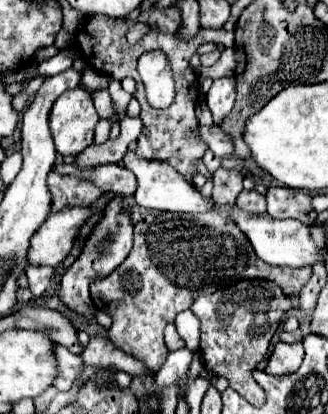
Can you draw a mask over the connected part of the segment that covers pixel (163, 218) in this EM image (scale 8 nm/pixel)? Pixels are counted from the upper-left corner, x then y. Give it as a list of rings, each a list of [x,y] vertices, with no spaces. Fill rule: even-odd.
[[[219,168],[213,174],[213,208],[205,214],[197,216],[197,222],[201,228],[183,228],[183,214],[173,214],[173,212],[149,212],[143,214],[135,222],[135,244],[125,262],[113,270],[107,278],[101,282],[93,282],[91,286],[91,300],[97,310],[109,312],[113,318],[113,326],[109,328],[109,336],[117,348],[123,352],[135,356],[141,360],[149,370],[157,372],[167,358],[167,346],[163,342],[163,328],[165,324],[175,320],[175,314],[181,310],[187,310],[197,296],[213,294],[219,288],[227,288],[235,282],[241,280],[271,280],[275,282],[285,294],[297,294],[311,278],[311,266],[303,268],[287,268],[287,266],[273,266],[267,262],[261,262],[253,248],[249,246],[249,240],[241,230],[237,230],[237,224],[231,220],[229,210],[233,210],[237,194],[243,190],[243,178],[239,170],[229,170]]]

